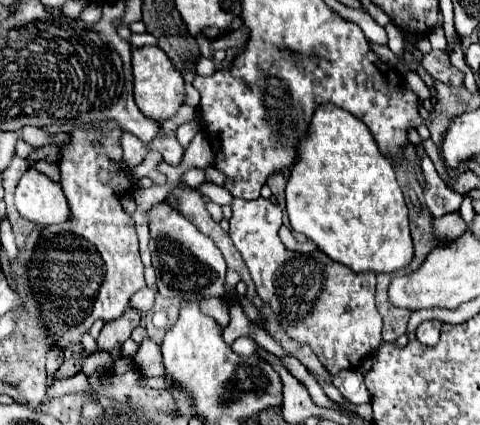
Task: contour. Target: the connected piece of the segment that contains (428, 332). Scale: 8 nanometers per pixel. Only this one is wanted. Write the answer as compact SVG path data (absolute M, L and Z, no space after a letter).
M425 321L417 327L415 335L423 345L435 345L439 341L439 329L441 329L441 321Z

